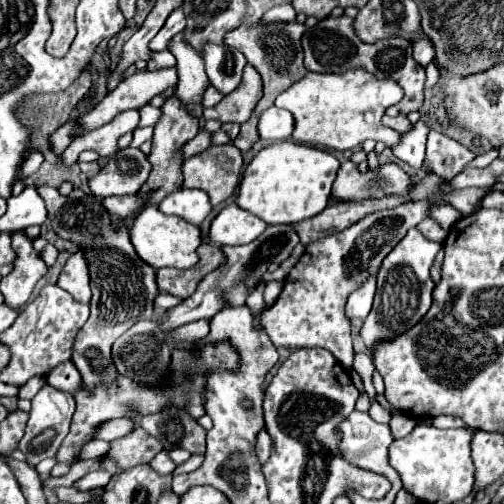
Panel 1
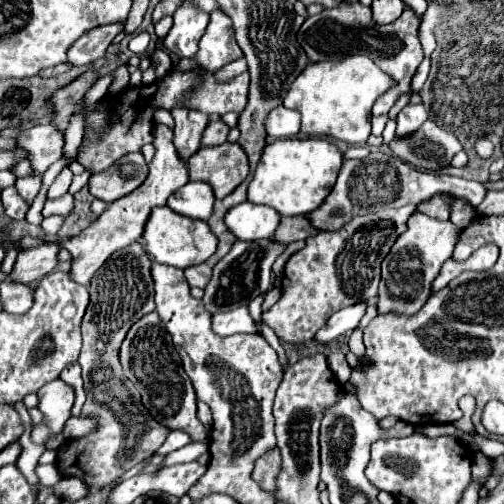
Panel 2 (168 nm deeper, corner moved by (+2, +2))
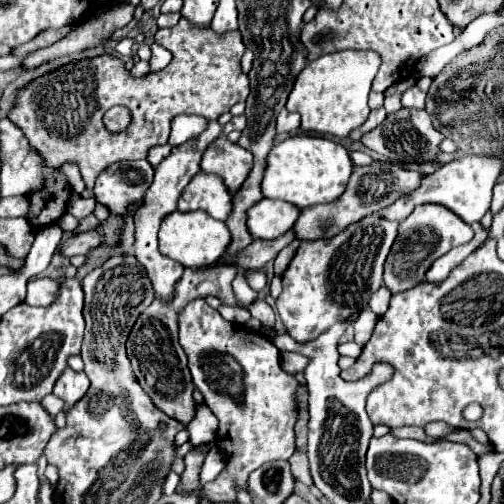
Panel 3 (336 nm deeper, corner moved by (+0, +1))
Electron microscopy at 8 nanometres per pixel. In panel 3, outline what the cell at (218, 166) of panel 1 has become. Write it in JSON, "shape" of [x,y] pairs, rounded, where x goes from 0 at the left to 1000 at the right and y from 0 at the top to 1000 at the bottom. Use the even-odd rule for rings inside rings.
{"shape":[[[446,270],[423,278],[403,302],[399,317],[399,337],[411,345],[431,345],[458,385],[466,385],[478,373],[498,329],[498,302],[478,294],[474,286],[454,282]]]}

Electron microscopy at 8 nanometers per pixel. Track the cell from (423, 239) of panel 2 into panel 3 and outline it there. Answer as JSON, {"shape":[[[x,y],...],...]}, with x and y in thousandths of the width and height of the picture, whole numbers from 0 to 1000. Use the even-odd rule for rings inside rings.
{"shape":[[[839,405],[823,413],[792,444],[792,468],[764,516],[764,567],[776,575],[776,583],[831,567],[843,560],[847,536],[871,508],[887,504],[903,488],[927,484],[935,472],[938,452],[931,444],[919,444],[919,437],[911,437],[911,429],[903,429],[895,417],[867,405]]]}

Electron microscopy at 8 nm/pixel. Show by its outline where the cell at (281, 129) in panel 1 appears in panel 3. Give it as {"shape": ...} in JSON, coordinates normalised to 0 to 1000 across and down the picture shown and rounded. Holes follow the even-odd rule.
{"shape":[[[562,214],[562,222],[554,222],[554,230],[550,230],[550,266],[581,262],[589,254],[593,254],[593,230]]]}

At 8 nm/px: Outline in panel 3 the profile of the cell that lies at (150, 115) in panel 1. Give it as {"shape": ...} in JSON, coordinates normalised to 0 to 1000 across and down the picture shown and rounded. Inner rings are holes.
{"shape":[[[347,230],[339,238],[339,270],[335,270],[335,286],[351,290],[371,282],[375,274],[399,266],[407,258],[411,238],[399,230]]]}

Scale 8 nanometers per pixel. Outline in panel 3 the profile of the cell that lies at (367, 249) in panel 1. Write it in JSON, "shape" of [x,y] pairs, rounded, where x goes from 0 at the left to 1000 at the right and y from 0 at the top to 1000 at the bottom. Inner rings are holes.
{"shape":[[[728,429],[696,448],[688,448],[681,460],[673,460],[661,472],[633,472],[633,476],[601,476],[585,512],[562,540],[562,579],[550,591],[550,623],[569,655],[585,675],[609,679],[633,667],[633,659],[645,659],[665,635],[685,635],[696,623],[708,623],[716,611],[724,611],[736,595],[736,587],[760,567],[760,520],[776,496],[776,484],[788,472],[788,437],[772,437],[760,429]]]}

